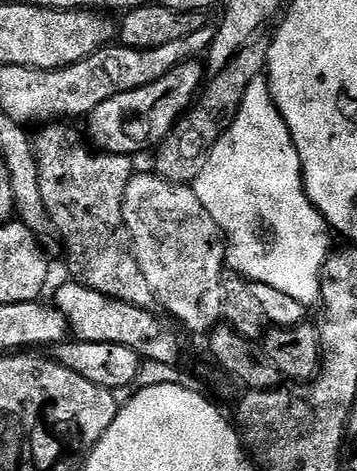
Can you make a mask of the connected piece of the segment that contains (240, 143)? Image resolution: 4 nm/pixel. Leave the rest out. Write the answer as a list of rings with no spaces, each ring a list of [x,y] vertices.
[[[264,78],[251,81],[245,90],[245,96],[241,102],[241,108],[237,110],[237,116],[234,117],[228,129],[213,142],[213,147],[205,157],[204,163],[201,164],[201,172],[191,184],[195,197],[199,197],[199,201],[203,204],[203,209],[207,209],[207,213],[211,213],[211,221],[215,221],[218,232],[223,236],[223,259],[227,264],[228,270],[236,271],[242,275],[244,279],[248,279],[250,283],[262,283],[269,285],[271,289],[279,289],[279,293],[287,293],[287,297],[295,297],[295,301],[299,301],[306,307],[312,308],[321,298],[321,267],[325,260],[331,254],[331,246],[329,247],[329,235],[331,236],[331,228],[325,222],[325,218],[315,209],[315,205],[307,197],[305,192],[305,181],[301,177],[301,162],[299,161],[299,153],[293,144],[291,133],[287,129],[287,125],[283,121],[283,117],[279,113],[279,109],[273,104],[273,95],[269,91],[268,82]]]

